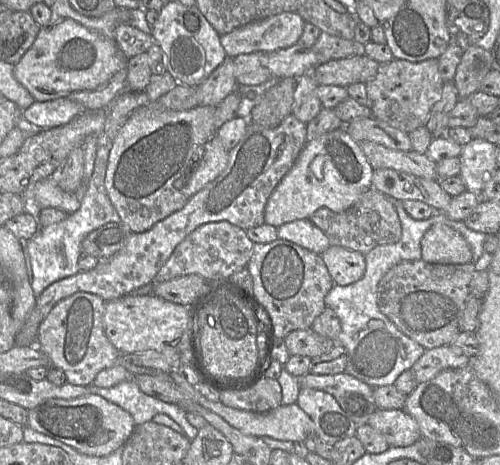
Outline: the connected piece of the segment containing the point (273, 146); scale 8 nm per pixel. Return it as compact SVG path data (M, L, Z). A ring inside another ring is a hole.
M292 114L272 129L248 123L244 136L229 151L225 169L213 181L188 198L183 208L144 232L130 233L117 252L106 259L98 259L94 268L88 271L79 270L72 276L54 282L36 297L35 306L17 336L17 346L35 345L38 328L44 317L56 303L76 292L92 293L106 302L131 294L137 288L152 283L175 247L202 224L228 221L243 230L264 224L267 199L291 169L307 142L306 128L307 124Z

